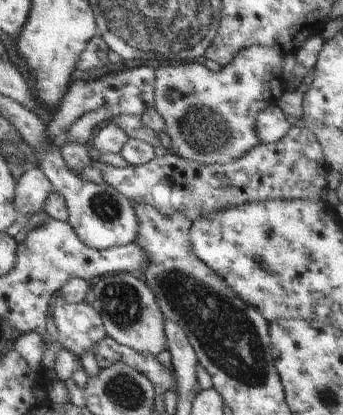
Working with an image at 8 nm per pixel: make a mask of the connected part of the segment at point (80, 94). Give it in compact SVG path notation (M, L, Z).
M141 66L133 68L127 72L119 74L109 74L101 80L91 80L91 82L75 82L71 86L71 92L65 96L61 110L55 114L53 124L49 126L49 136L53 144L61 146L65 132L71 128L75 120L79 120L85 114L97 112L97 110L107 110L111 118L121 118L121 116L133 116L137 120L147 114L147 110L157 110L157 76L151 66Z

